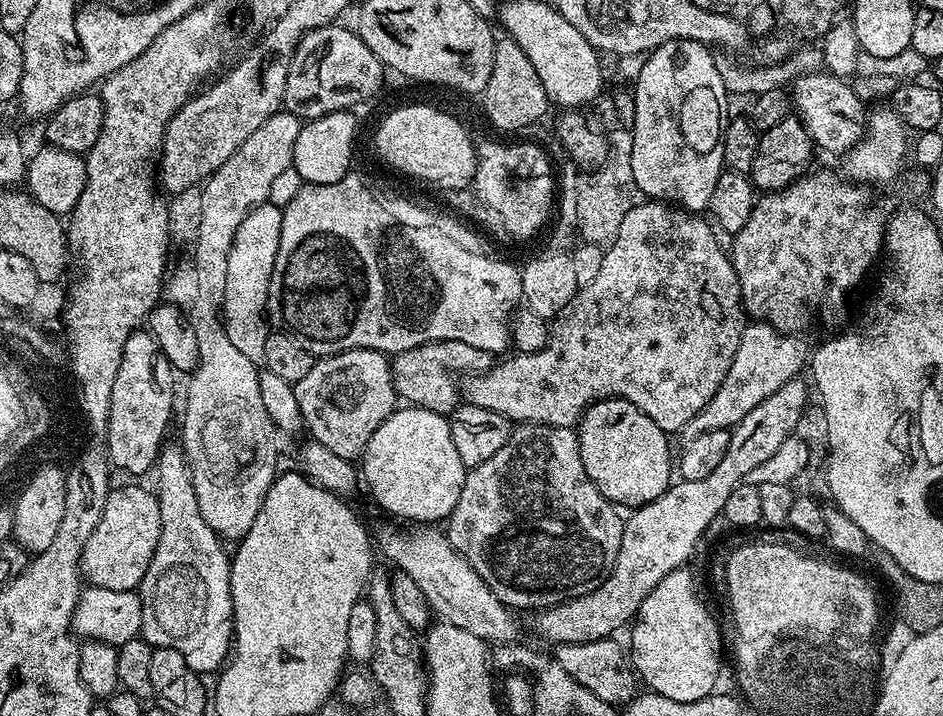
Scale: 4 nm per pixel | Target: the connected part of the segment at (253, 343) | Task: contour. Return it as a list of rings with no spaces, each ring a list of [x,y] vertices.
[[[260,204],[254,210],[250,210],[246,218],[242,218],[242,226],[238,226],[238,232],[234,234],[234,246],[230,246],[230,258],[226,262],[226,290],[222,309],[224,329],[235,348],[253,362],[263,361],[266,338],[270,331],[270,321],[266,315],[268,287],[270,274],[274,270],[274,258],[278,258],[278,242],[282,234],[282,211],[279,207],[275,208],[274,204]]]

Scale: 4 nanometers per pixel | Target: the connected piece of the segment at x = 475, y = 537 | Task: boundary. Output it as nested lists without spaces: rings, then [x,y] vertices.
[[[516,424],[512,433],[508,435],[506,446],[498,450],[486,462],[482,462],[477,468],[467,469],[462,494],[458,494],[458,502],[454,510],[446,518],[446,535],[458,554],[467,558],[468,564],[490,586],[492,593],[513,610],[519,608],[536,608],[543,610],[553,604],[567,602],[577,596],[585,596],[587,592],[593,592],[596,585],[610,574],[614,562],[618,558],[618,546],[622,546],[622,530],[624,520],[619,516],[617,505],[605,498],[600,493],[598,486],[586,474],[586,466],[582,466],[582,454],[580,453],[580,438],[572,428],[562,426],[550,426],[549,424]]]

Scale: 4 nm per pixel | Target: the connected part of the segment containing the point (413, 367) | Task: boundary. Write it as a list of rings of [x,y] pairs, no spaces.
[[[431,340],[395,353],[390,363],[394,390],[405,405],[419,406],[440,416],[448,416],[456,411],[462,400],[460,379],[469,374],[487,372],[494,363],[494,356],[486,350],[466,346],[466,342],[461,340]]]

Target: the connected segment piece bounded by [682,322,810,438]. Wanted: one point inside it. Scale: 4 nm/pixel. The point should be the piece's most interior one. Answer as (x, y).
(766, 359)

